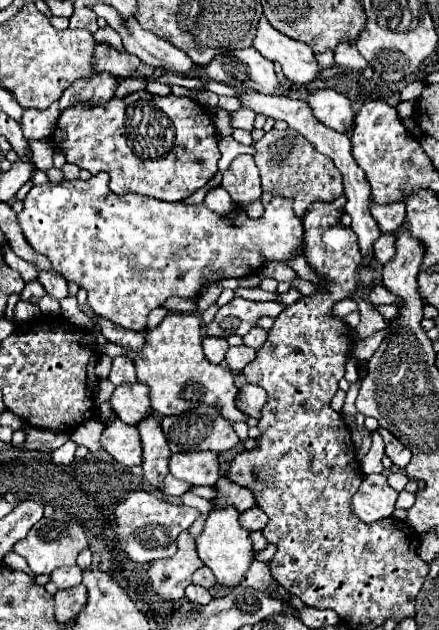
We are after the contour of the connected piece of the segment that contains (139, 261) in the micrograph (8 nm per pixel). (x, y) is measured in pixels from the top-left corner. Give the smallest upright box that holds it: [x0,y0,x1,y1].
[17,172,305,332]

